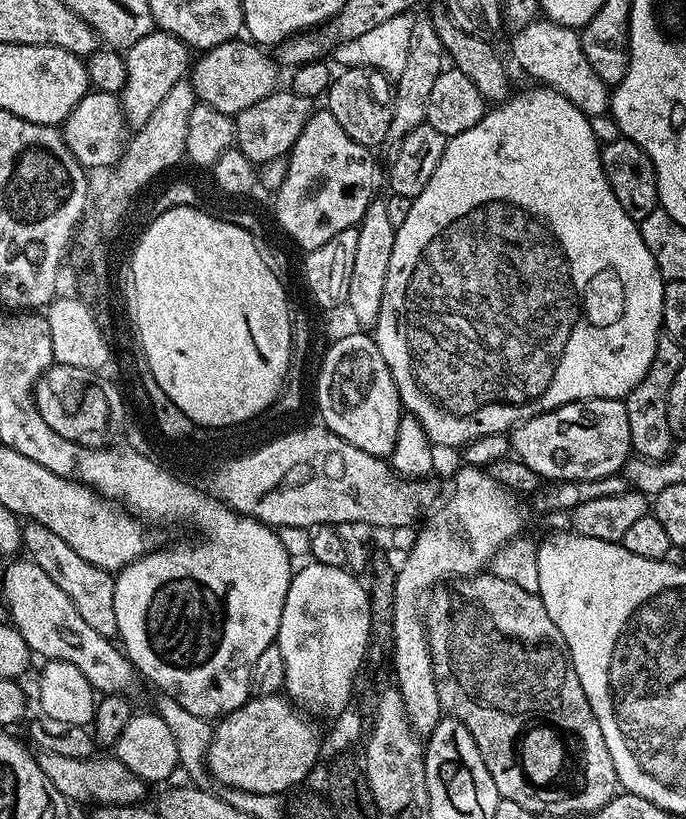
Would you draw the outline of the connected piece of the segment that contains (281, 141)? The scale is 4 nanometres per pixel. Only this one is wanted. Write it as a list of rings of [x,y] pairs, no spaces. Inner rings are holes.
[[[277,90],[271,92],[262,102],[254,102],[254,106],[246,106],[234,118],[236,122],[235,147],[241,148],[254,165],[262,165],[279,156],[287,156],[292,151],[294,142],[298,142],[298,134],[302,134],[302,126],[311,118],[314,111],[314,100],[302,97],[293,90]]]

